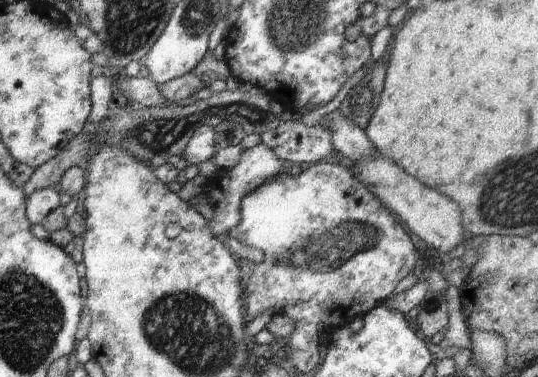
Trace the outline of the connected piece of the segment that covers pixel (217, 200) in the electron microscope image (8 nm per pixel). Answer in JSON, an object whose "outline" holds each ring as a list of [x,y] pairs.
{"outline":[[[263,143],[256,145],[250,149],[245,149],[241,154],[241,160],[237,166],[233,166],[231,170],[218,168],[215,174],[209,179],[204,187],[205,197],[208,199],[208,204],[212,207],[213,218],[208,222],[211,232],[215,237],[219,234],[224,234],[232,228],[237,228],[237,224],[241,222],[241,200],[253,192],[255,188],[267,184],[269,180],[279,178],[281,174],[289,172],[285,161],[279,160],[275,156],[275,152],[271,152]]]}

